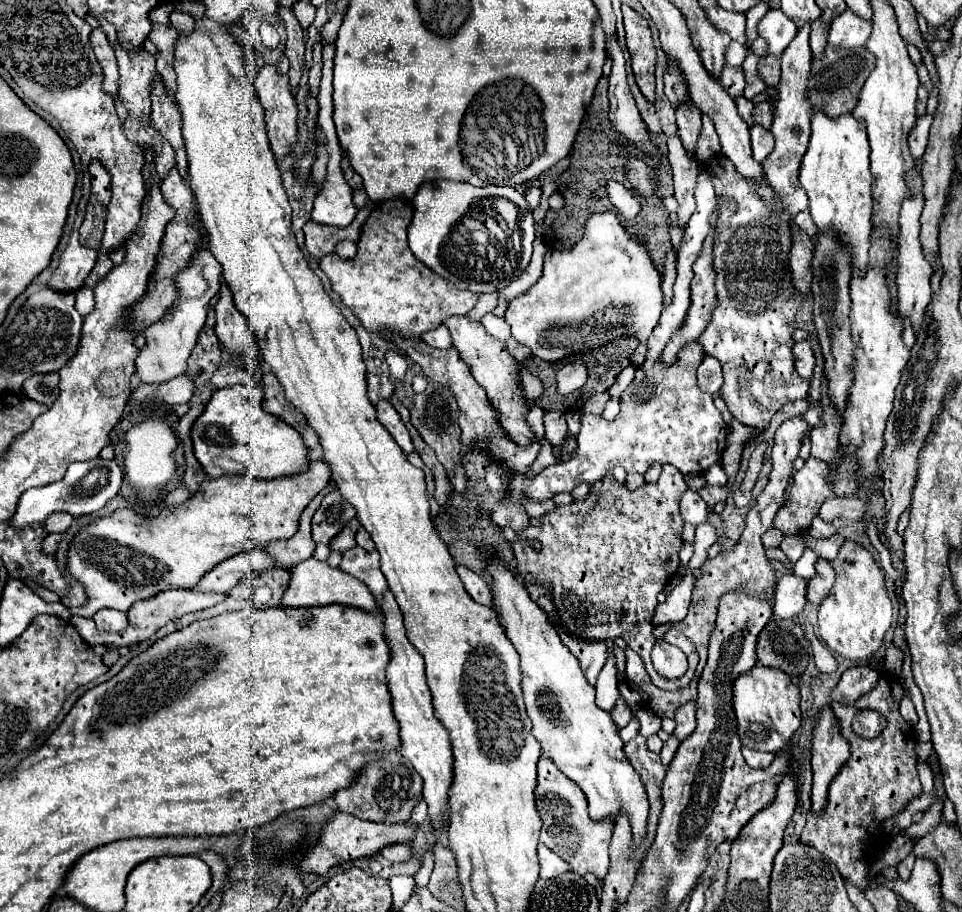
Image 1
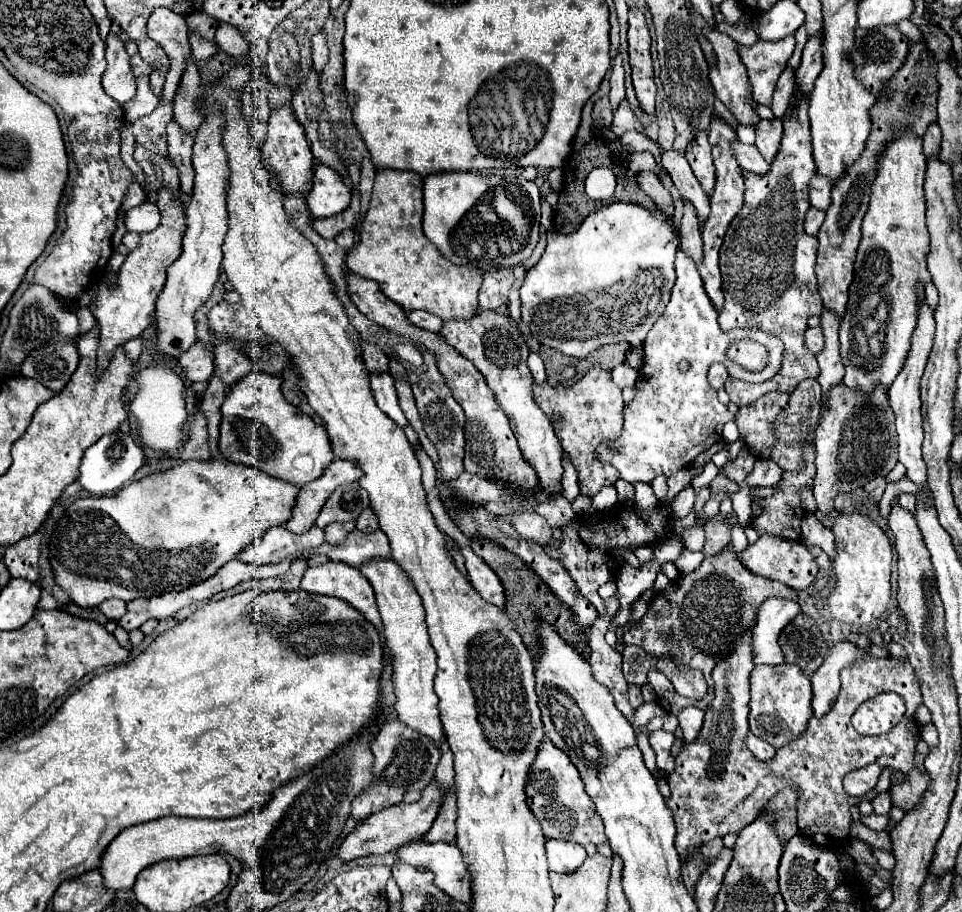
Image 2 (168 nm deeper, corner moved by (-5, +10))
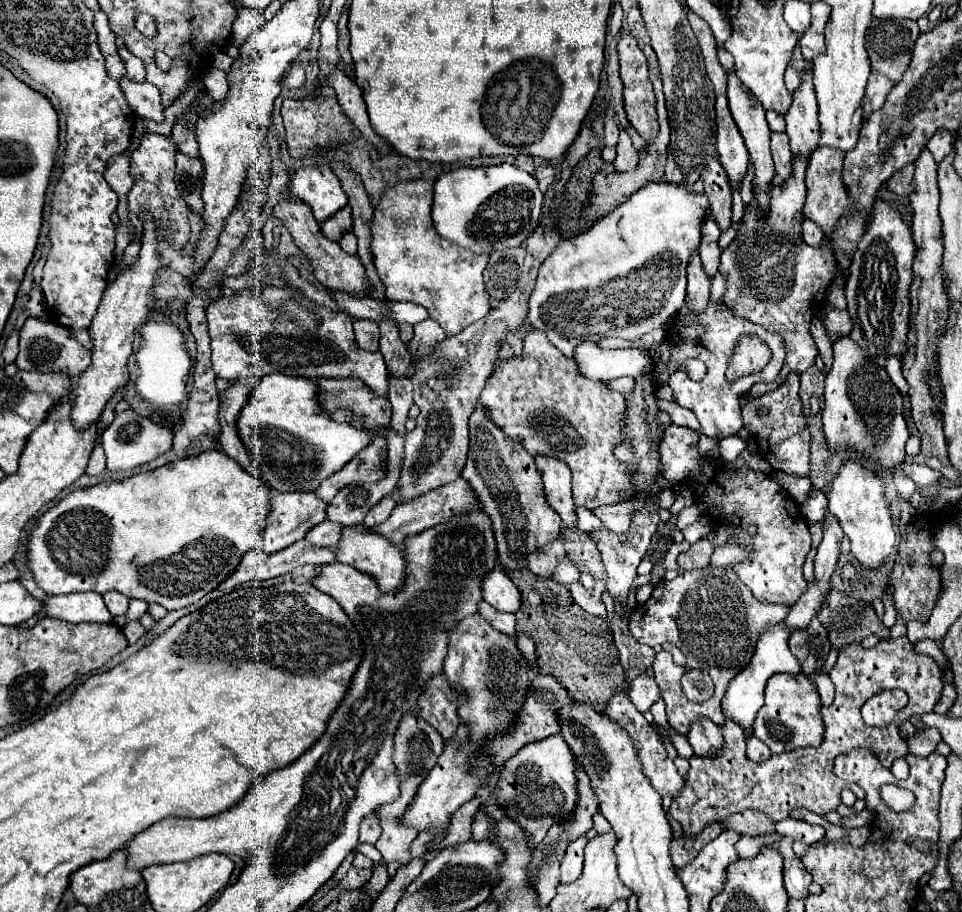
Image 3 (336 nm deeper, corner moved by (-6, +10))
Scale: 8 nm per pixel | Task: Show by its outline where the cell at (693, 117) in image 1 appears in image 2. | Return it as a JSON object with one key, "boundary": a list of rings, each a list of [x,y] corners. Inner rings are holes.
{"boundary":[[[697,133],[697,137],[693,137],[693,141],[689,143],[689,149],[685,151],[685,157],[695,177],[699,179],[703,191],[711,195],[715,185],[715,167],[711,159],[711,145],[707,141],[707,133]]]}

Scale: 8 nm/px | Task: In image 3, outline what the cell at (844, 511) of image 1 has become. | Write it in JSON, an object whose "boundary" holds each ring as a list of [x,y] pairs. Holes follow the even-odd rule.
{"boundary":[[[906,463],[904,469],[906,469],[906,473],[914,479],[914,483],[916,483],[918,487],[932,485],[932,483],[936,483],[936,481],[942,477],[942,473],[938,473],[936,469],[930,469],[930,467],[918,465],[918,463]]]}

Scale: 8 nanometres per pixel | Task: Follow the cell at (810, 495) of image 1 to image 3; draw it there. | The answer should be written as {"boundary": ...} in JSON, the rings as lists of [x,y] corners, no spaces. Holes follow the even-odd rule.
{"boundary":[[[668,425],[666,427],[664,437],[660,441],[660,457],[662,457],[662,465],[664,465],[662,475],[670,483],[670,489],[680,487],[680,485],[690,487],[694,491],[696,505],[704,507],[702,513],[708,515],[708,517],[714,517],[718,523],[722,523],[730,529],[728,543],[744,547],[748,551],[748,559],[742,561],[742,563],[734,563],[732,569],[738,573],[740,581],[754,593],[754,597],[760,603],[794,605],[798,601],[798,597],[808,587],[808,583],[804,581],[804,575],[802,575],[802,567],[804,567],[806,555],[810,551],[810,531],[808,531],[808,523],[806,523],[804,515],[798,511],[792,497],[770,475],[750,469],[742,457],[738,457],[732,463],[722,461],[722,465],[716,469],[716,461],[712,463],[712,459],[708,461],[708,457],[700,455],[700,451],[698,451],[698,433],[688,429],[688,427],[678,427],[678,425]],[[750,523],[758,525],[756,535],[748,533]]]}

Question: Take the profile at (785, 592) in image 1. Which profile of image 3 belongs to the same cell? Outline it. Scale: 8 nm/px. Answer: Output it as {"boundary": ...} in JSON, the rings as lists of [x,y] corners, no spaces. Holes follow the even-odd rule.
{"boundary":[[[784,623],[768,627],[764,631],[762,639],[756,645],[752,661],[748,663],[748,667],[742,673],[738,673],[738,677],[734,677],[734,681],[730,681],[730,685],[728,685],[726,693],[724,693],[722,713],[728,715],[730,719],[734,719],[736,723],[740,723],[744,733],[746,733],[746,737],[752,735],[754,717],[756,717],[756,713],[760,711],[760,707],[764,703],[764,685],[766,685],[768,677],[772,677],[776,673],[798,673],[800,671],[798,659],[788,649],[788,637],[790,637],[790,631],[786,629]]]}

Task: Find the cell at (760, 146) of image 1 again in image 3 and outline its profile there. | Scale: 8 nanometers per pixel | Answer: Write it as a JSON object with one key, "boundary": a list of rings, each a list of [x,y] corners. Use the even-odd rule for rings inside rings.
{"boundary":[[[772,133],[772,157],[776,173],[786,181],[792,177],[792,151],[786,133]]]}

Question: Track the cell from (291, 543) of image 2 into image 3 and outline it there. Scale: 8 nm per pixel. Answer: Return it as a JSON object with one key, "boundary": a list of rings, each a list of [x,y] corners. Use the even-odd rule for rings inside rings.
{"boundary":[[[278,493],[270,495],[270,517],[264,529],[264,551],[274,553],[282,551],[288,545],[306,537],[308,529],[322,523],[326,519],[326,503],[316,497],[316,493]]]}

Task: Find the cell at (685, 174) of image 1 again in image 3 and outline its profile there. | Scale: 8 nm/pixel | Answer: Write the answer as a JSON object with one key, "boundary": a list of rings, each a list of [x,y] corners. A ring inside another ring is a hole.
{"boundary":[[[698,255],[692,257],[688,265],[688,293],[686,305],[692,313],[702,313],[710,303],[710,279],[702,269],[702,261]]]}

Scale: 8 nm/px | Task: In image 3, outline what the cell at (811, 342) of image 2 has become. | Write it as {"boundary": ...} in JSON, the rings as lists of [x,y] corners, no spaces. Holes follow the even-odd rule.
{"boundary":[[[832,309],[826,317],[824,317],[824,325],[826,325],[826,331],[828,331],[828,337],[832,341],[840,339],[840,337],[846,337],[852,329],[852,321],[850,321],[850,315],[848,311],[840,311],[840,309]]]}

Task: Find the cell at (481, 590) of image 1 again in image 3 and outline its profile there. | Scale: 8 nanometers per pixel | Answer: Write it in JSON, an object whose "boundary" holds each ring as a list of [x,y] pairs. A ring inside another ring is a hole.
{"boundary":[[[494,569],[484,579],[482,589],[484,589],[484,601],[490,603],[496,611],[516,613],[520,609],[520,591],[502,569]]]}

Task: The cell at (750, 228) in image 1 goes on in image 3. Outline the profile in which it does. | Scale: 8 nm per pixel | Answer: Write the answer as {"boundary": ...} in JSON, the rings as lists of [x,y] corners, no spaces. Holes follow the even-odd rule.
{"boundary":[[[794,159],[792,177],[784,183],[784,187],[772,187],[772,209],[768,217],[760,217],[756,213],[756,201],[750,203],[736,239],[726,251],[722,251],[720,271],[724,271],[728,279],[724,297],[728,309],[732,309],[738,317],[744,317],[766,327],[768,331],[778,333],[786,345],[786,361],[778,377],[770,383],[756,383],[748,393],[740,395],[746,399],[760,397],[780,387],[790,371],[806,371],[810,365],[814,365],[814,359],[818,355],[816,343],[810,335],[810,321],[822,309],[826,301],[826,289],[830,287],[838,269],[836,259],[828,247],[822,245],[820,249],[810,249],[810,245],[802,241],[800,227],[804,221],[802,205],[806,197],[806,163],[808,161],[804,159]]]}

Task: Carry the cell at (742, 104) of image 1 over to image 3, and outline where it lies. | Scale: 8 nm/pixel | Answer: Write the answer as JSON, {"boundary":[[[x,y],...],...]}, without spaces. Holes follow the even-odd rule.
{"boundary":[[[768,111],[768,113],[766,113],[766,119],[768,119],[768,125],[770,125],[770,129],[772,129],[772,131],[776,131],[776,133],[786,131],[786,123],[784,123],[784,117],[782,117],[780,113]]]}

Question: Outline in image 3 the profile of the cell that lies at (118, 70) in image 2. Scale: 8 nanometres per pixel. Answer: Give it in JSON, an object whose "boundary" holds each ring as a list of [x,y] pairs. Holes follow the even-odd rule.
{"boundary":[[[124,77],[120,81],[120,87],[126,95],[128,105],[140,115],[140,117],[148,117],[156,123],[164,121],[164,107],[160,103],[160,93],[158,87],[150,85],[150,83],[134,83],[128,77]]]}

